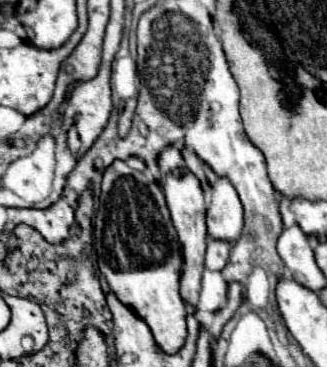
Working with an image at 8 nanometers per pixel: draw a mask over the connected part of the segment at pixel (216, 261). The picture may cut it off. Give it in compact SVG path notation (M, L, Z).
M209 239L209 243L207 243L207 257L205 257L205 269L221 271L227 265L229 249L231 249L229 243L219 243L215 239Z

